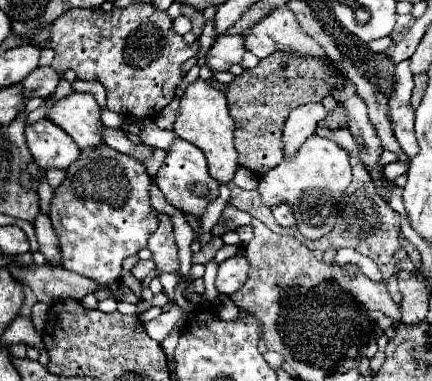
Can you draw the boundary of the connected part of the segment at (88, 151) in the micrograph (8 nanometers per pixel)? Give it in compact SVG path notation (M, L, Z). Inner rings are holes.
M106 144L84 148L66 172L66 180L54 190L50 208L50 220L60 240L62 266L102 286L114 284L120 278L124 258L146 248L148 238L158 228L148 194L152 180L138 160Z

